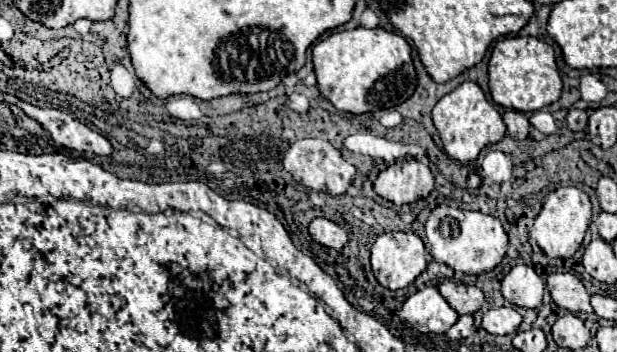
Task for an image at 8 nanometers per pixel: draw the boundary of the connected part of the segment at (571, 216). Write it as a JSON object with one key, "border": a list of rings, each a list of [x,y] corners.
{"border":[[[568,186],[568,188],[556,188],[554,192],[550,192],[544,200],[542,212],[536,216],[534,220],[534,228],[532,228],[532,236],[536,240],[536,244],[544,250],[544,254],[552,256],[552,258],[570,258],[574,256],[574,252],[580,248],[584,234],[590,226],[590,216],[592,216],[592,204],[586,192]]]}

